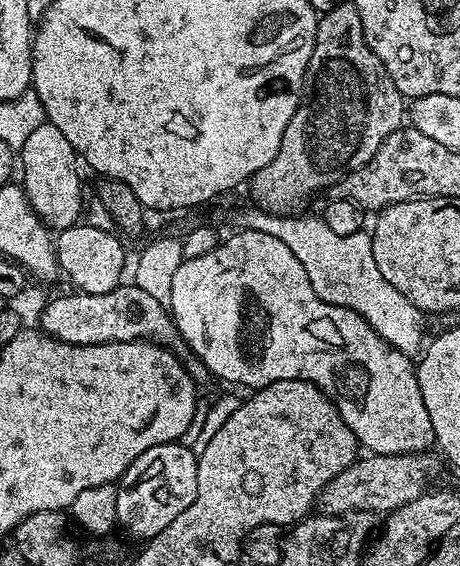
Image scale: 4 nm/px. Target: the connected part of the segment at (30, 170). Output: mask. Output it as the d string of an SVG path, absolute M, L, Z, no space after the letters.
M54 125L36 129L19 150L22 188L34 211L45 225L56 231L79 222L82 209L82 187L78 175L78 156L68 139Z

